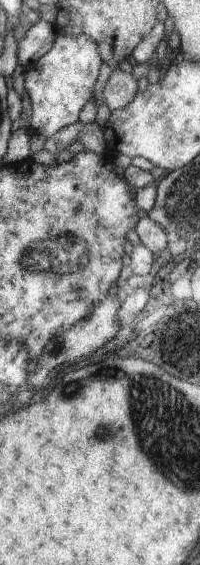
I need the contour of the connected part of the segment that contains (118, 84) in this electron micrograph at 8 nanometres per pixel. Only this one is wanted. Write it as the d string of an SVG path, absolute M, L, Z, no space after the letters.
M120 69L112 71L112 75L108 77L102 95L104 95L104 107L110 107L112 111L130 107L132 101L136 101L138 93L140 93L142 81L136 79L130 73L124 73Z

